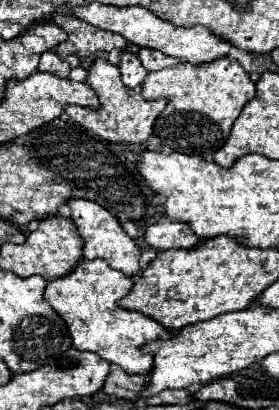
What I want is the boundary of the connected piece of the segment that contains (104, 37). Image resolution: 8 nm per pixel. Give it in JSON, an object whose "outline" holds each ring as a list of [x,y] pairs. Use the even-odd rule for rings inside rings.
{"outline":[[[81,20],[81,22],[81,26],[74,33],[68,34],[67,40],[55,48],[55,54],[59,54],[61,58],[67,58],[69,54],[77,54],[81,60],[85,60],[99,52],[127,48],[125,38],[121,38],[113,32],[96,28],[85,21]]]}

